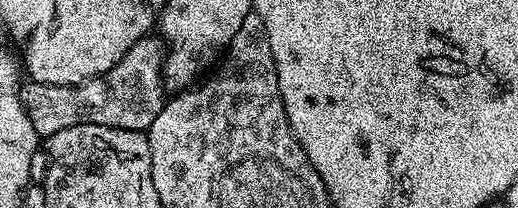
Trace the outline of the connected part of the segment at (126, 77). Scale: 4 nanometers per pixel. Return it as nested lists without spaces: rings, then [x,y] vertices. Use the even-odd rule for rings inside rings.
[[[147,35],[128,47],[128,55],[116,63],[104,75],[88,79],[79,85],[49,85],[39,81],[23,84],[22,102],[26,108],[28,119],[32,119],[32,127],[36,127],[39,138],[45,139],[56,135],[56,131],[64,131],[64,127],[77,125],[103,125],[113,129],[149,130],[152,119],[160,115],[164,104],[164,82],[162,80],[162,62],[164,60],[164,42],[161,36]]]

